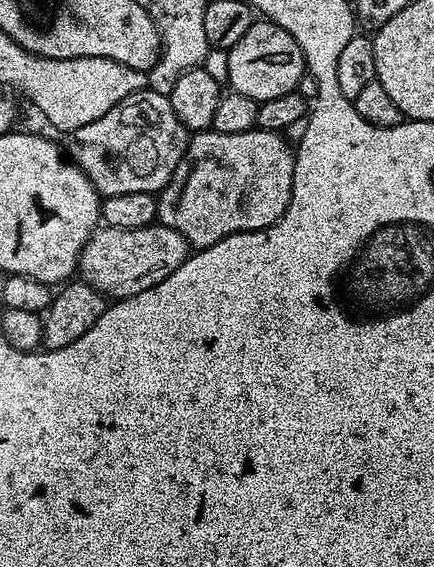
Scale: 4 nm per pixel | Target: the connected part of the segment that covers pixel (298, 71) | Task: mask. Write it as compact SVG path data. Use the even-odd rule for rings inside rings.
M266 20L252 21L249 32L245 32L245 36L241 36L237 44L233 44L227 55L229 76L226 85L234 93L249 96L249 100L258 103L273 100L277 96L294 94L297 80L301 80L305 72L303 53L297 40L293 40L293 36L285 32L285 28Z

